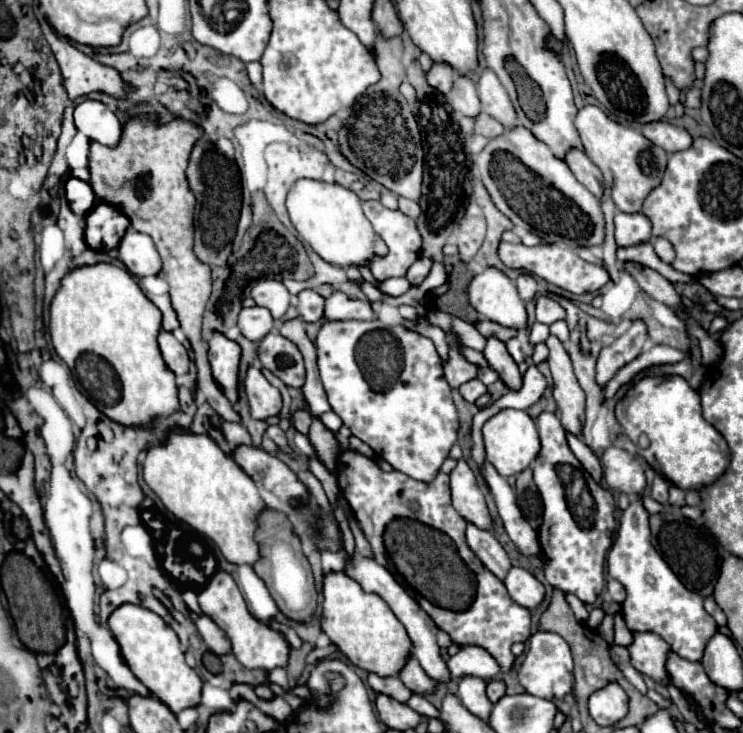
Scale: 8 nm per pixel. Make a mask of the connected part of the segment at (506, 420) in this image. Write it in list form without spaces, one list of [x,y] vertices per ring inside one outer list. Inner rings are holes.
[[[503,409],[497,415],[493,415],[483,425],[483,441],[485,441],[487,461],[503,477],[517,475],[523,469],[527,469],[535,461],[535,455],[539,455],[539,447],[541,447],[535,421],[525,411],[517,411],[517,409]]]

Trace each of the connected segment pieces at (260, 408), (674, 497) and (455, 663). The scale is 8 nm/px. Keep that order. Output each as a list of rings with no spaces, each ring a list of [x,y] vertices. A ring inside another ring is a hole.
[[[251,365],[245,375],[245,395],[249,401],[251,417],[253,419],[267,419],[279,415],[281,411],[281,393],[273,387],[257,365]]]
[[[671,484],[669,488],[669,504],[674,507],[681,507],[686,504],[686,492],[675,485]]]
[[[479,645],[459,647],[459,653],[447,661],[447,667],[451,671],[451,677],[477,675],[483,679],[491,679],[501,671],[497,659]]]

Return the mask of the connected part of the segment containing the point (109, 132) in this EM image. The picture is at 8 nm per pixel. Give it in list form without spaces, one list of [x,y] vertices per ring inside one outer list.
[[[83,101],[75,107],[75,127],[91,141],[107,147],[117,147],[123,133],[115,113],[99,101]]]

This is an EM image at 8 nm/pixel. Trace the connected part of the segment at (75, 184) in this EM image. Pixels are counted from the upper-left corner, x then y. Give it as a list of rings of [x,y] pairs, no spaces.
[[[69,177],[65,183],[65,191],[67,191],[67,201],[73,213],[77,215],[87,215],[93,205],[97,203],[95,193],[91,191],[91,185],[77,179],[77,177]]]

